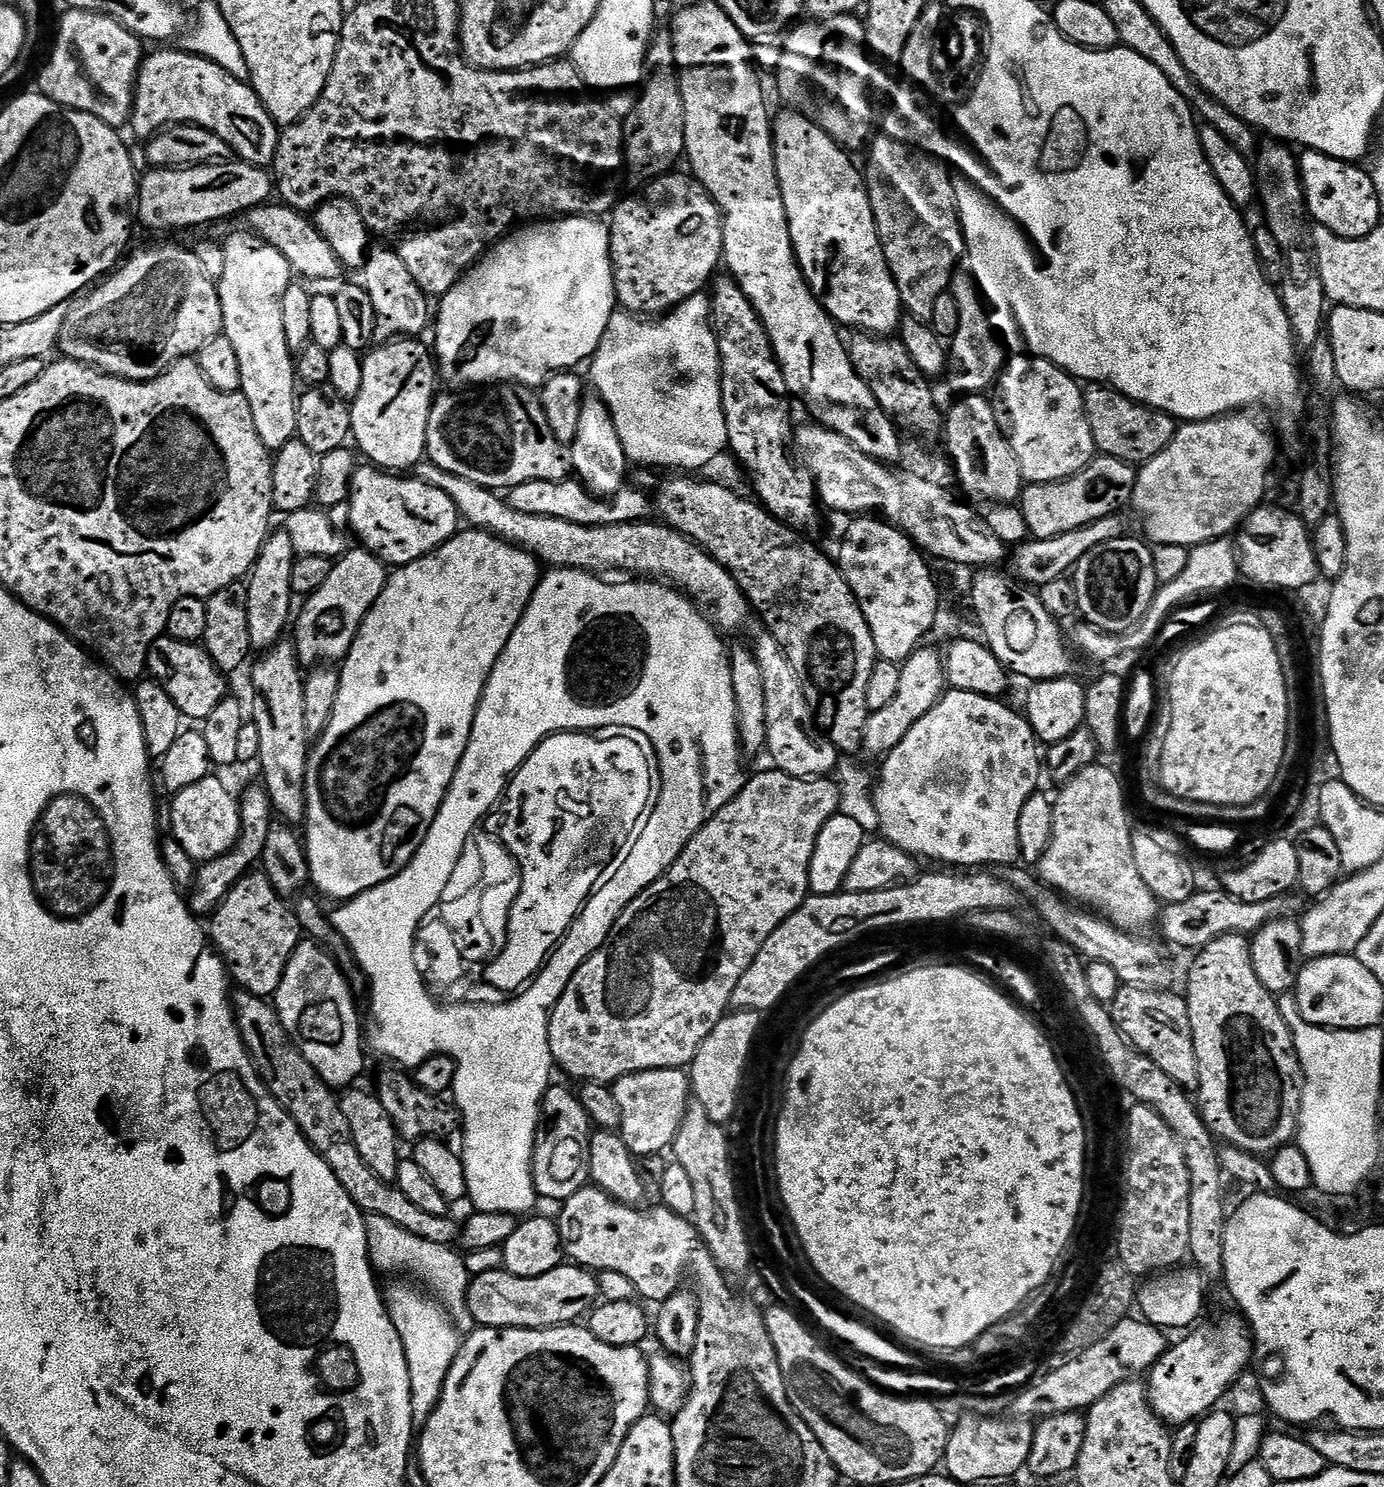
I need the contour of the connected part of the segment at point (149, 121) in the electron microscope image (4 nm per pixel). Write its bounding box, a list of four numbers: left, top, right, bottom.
[130,50,281,166]

